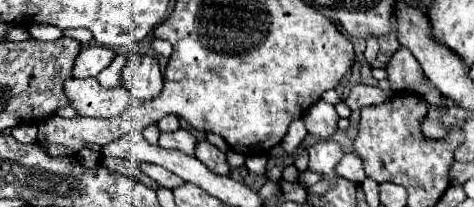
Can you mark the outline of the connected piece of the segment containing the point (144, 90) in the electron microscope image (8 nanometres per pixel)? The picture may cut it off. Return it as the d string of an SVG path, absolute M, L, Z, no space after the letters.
M132 55L122 70L122 85L129 90L133 102L153 100L163 88L163 74L151 56Z

